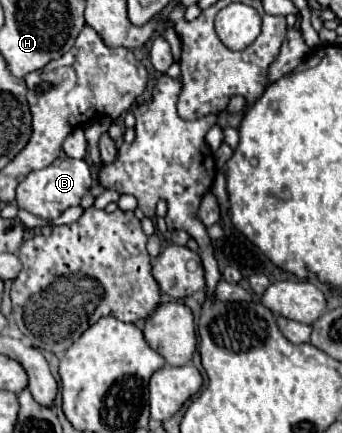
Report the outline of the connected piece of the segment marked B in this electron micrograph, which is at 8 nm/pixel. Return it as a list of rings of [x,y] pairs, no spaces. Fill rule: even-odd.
[[[67,155],[57,157],[49,167],[31,171],[17,187],[17,205],[19,209],[25,209],[33,213],[35,217],[43,219],[57,219],[65,209],[79,205],[81,197],[91,187],[91,171],[89,165],[81,159],[71,159]]]

